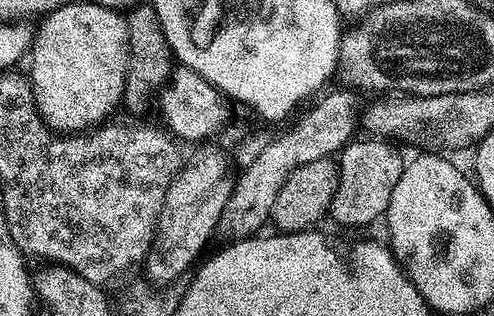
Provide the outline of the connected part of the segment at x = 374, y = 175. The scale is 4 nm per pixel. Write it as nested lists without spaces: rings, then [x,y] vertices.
[[[382,138],[358,139],[351,139],[336,160],[338,185],[328,212],[331,217],[334,215],[334,220],[338,224],[370,224],[373,220],[381,221],[392,202],[392,190],[396,190],[396,182],[400,182],[400,174],[404,167],[404,159],[402,160],[401,154],[394,149],[397,147],[393,143]]]

